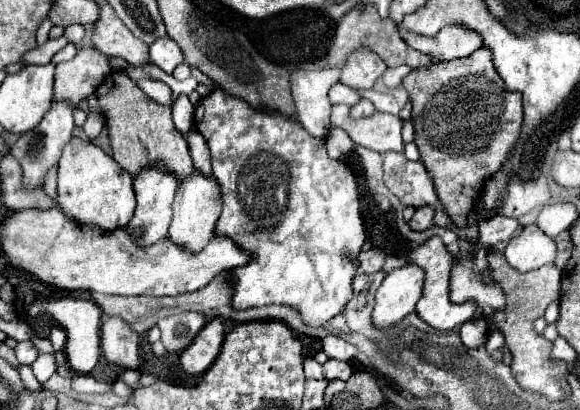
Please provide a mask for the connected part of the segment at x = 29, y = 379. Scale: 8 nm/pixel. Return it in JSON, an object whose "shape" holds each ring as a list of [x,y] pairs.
{"shape":[[[22,365],[19,370],[21,380],[24,386],[26,386],[26,388],[28,388],[28,390],[31,391],[35,392],[43,391],[44,388],[40,386],[40,384],[38,383],[38,381],[36,380],[35,376],[31,371],[32,371],[31,367],[27,365]]]}

